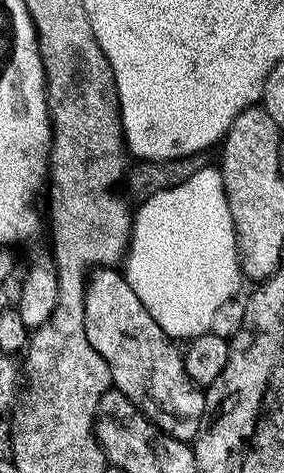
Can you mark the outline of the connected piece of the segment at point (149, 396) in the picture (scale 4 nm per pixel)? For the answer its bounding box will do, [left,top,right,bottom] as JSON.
[83,267,207,441]

